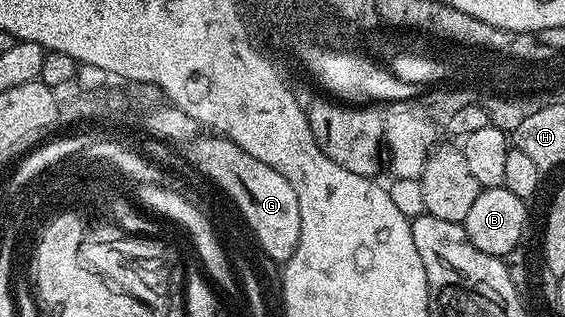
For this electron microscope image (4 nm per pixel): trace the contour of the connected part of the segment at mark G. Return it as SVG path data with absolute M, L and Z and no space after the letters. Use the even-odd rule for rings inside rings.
M199 135L189 148L188 156L189 159L190 156L194 159L193 167L203 177L210 176L212 183L219 184L230 195L231 202L246 219L251 234L258 239L263 254L270 260L290 260L300 238L300 206L296 202L296 190L292 190L290 183L276 174L272 166L264 166L264 162L240 150L240 146L236 146L225 136Z

